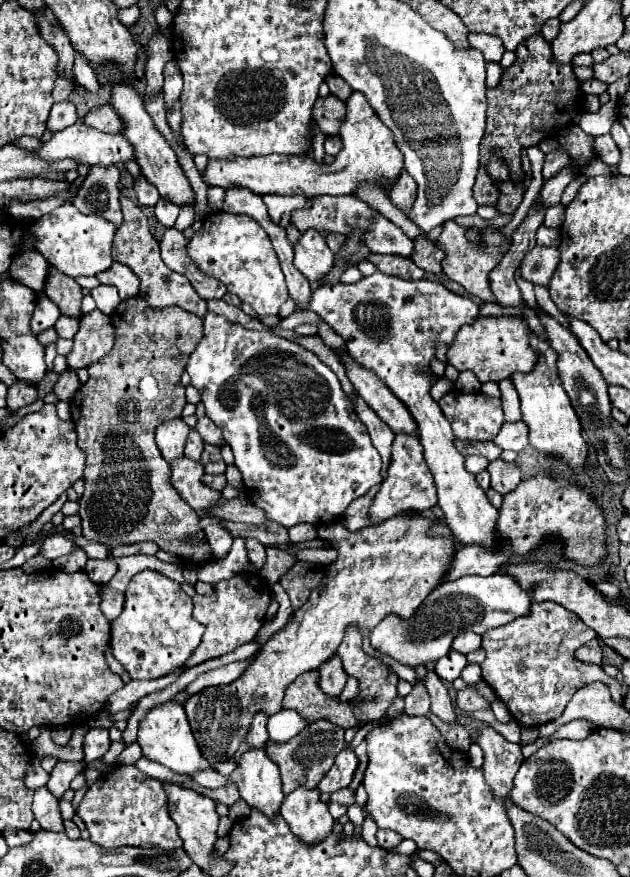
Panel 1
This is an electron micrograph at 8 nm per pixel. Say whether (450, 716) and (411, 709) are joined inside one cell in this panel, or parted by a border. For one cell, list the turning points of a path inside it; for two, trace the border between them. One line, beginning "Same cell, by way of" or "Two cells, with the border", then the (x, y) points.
Two cells, with the border (428, 667), (427, 673), (424, 677), (424, 685), (427, 694), (429, 695), (429, 700), (431, 701), (430, 712)

